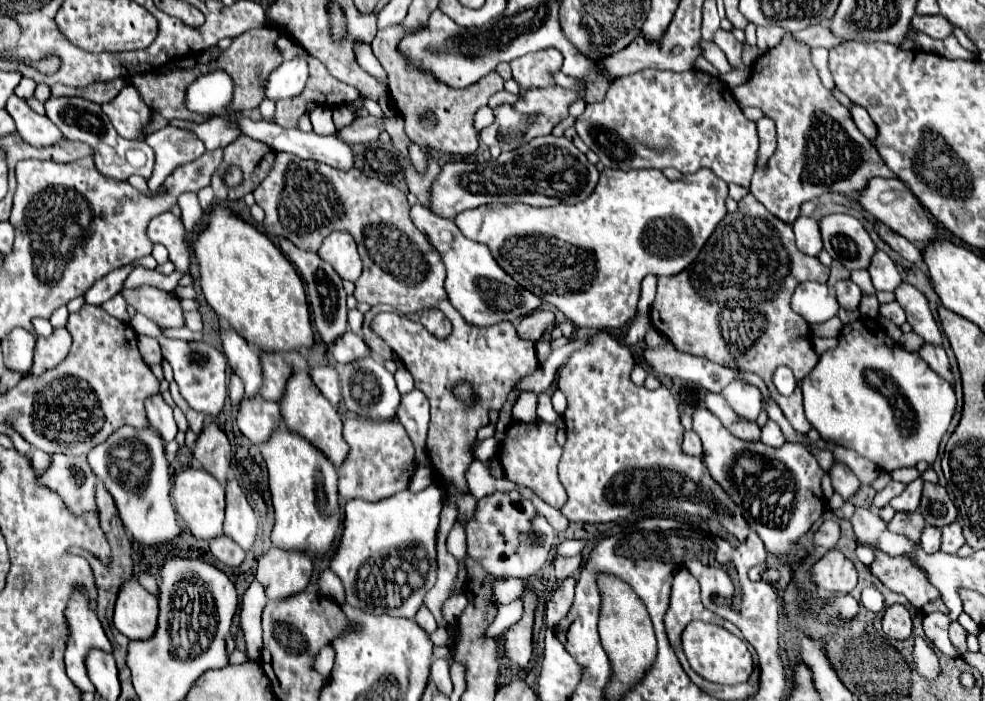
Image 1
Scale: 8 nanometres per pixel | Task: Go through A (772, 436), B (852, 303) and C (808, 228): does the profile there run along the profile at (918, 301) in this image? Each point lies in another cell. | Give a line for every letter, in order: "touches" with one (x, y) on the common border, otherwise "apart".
A: apart
B: apart
C: apart

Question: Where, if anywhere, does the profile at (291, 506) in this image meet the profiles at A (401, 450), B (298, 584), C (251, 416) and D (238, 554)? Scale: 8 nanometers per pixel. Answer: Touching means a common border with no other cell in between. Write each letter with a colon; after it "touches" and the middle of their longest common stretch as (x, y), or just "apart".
A: touches (337, 485)
B: touches (291, 549)
C: touches (271, 435)
D: apart

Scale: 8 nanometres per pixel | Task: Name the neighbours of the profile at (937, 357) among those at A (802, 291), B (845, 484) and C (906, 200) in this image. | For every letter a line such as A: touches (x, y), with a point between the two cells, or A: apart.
A: apart
B: apart
C: apart

